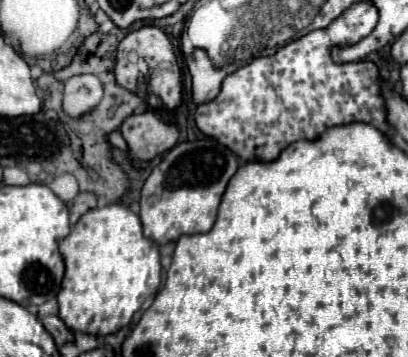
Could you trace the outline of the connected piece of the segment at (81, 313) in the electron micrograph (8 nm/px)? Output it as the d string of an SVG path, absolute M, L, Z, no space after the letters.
M110 204L110 224L94 220L92 212L84 214L84 218L80 218L80 222L60 242L58 248L66 262L66 274L64 274L60 292L58 292L60 318L74 332L92 334L92 336L108 336L108 334L118 332L120 328L130 324L132 314L142 308L146 298L150 298L150 296L154 298L154 294L158 292L158 286L162 282L158 244L144 238L140 218L124 204Z

